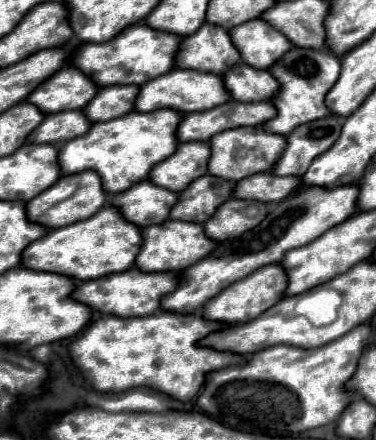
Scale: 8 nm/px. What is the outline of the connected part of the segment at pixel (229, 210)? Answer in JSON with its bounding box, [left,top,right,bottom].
[205,200,267,242]

